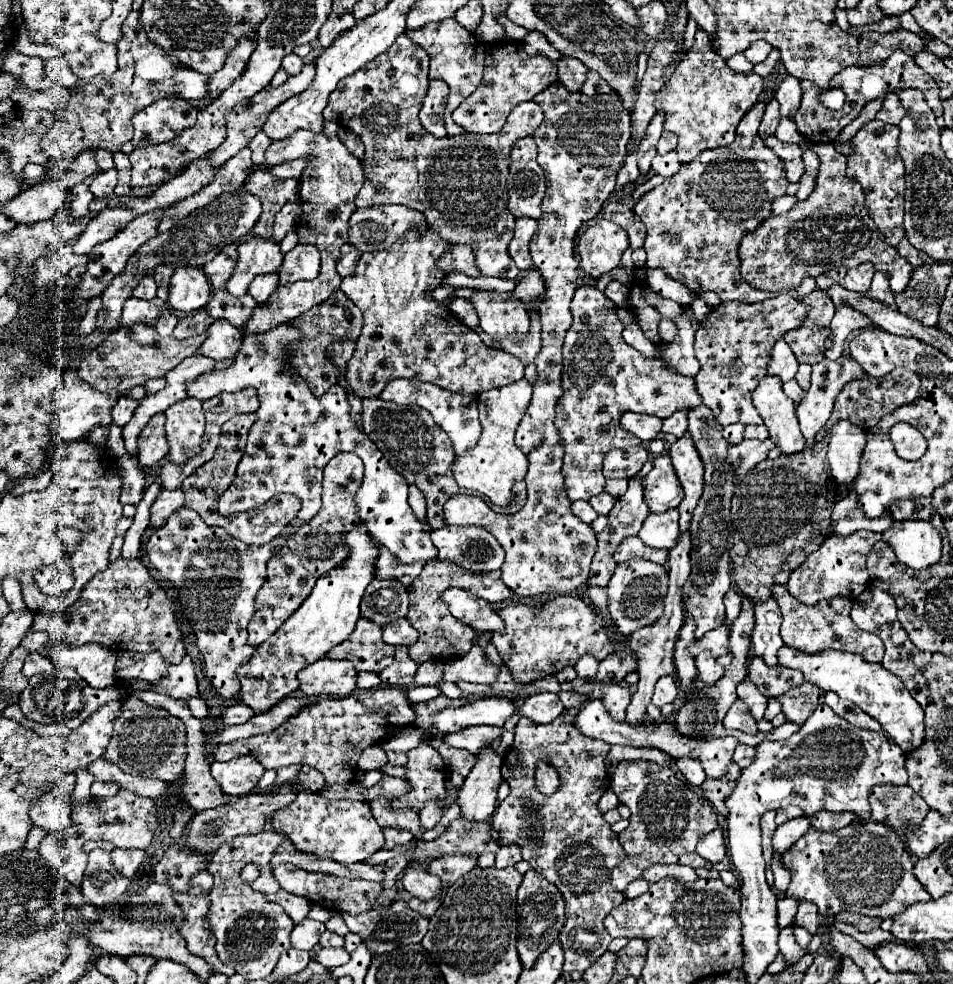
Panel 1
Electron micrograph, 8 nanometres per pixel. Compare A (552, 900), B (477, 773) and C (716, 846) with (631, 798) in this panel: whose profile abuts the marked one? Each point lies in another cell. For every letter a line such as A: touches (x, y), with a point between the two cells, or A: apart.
A: apart
B: apart
C: touches (697, 843)

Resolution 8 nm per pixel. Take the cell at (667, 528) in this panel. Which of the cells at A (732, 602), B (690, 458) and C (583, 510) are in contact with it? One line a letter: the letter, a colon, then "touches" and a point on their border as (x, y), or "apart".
A: apart
B: touches (678, 520)
C: apart

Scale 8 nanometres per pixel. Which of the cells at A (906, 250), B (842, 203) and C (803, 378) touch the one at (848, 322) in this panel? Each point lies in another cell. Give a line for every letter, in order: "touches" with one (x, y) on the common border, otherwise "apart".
A: apart
B: apart
C: apart

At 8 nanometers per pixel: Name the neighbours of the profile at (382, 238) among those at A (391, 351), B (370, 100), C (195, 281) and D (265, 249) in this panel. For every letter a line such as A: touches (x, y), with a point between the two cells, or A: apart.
A: touches (397, 239)
B: touches (398, 204)
C: apart
D: apart

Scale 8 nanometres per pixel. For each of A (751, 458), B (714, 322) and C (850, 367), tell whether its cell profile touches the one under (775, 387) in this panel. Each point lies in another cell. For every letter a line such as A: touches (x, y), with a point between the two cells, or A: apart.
A: touches (774, 441)
B: touches (753, 403)
C: touches (799, 426)

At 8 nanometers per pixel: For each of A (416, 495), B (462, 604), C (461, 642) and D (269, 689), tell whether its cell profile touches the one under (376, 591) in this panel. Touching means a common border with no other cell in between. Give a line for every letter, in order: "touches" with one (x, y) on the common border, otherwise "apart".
A: apart
B: apart
C: touches (408, 602)
D: touches (361, 598)

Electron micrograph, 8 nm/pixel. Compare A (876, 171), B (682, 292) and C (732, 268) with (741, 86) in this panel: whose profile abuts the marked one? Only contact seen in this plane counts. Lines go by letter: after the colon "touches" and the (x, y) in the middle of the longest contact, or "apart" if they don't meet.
A: apart
B: apart
C: touches (741, 119)

